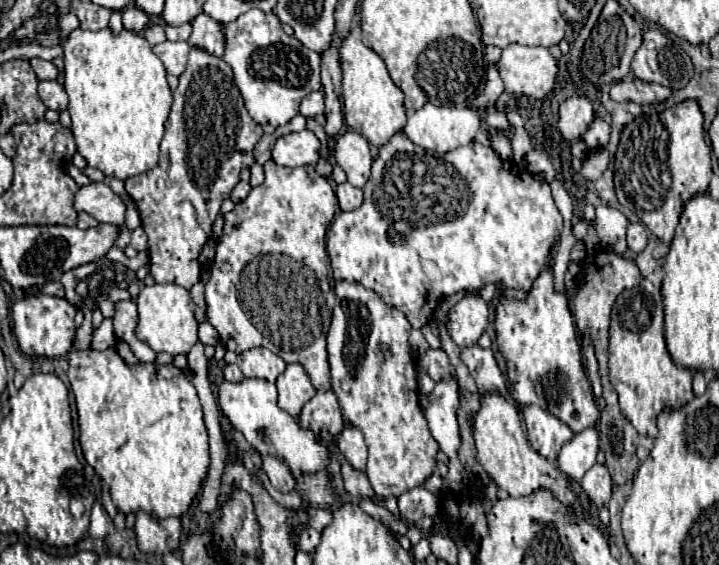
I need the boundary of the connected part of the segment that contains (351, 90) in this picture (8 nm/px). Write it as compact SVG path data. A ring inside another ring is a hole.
M354 26L338 48L342 64L342 100L344 100L344 120L346 124L362 134L370 144L382 146L390 136L400 132L406 124L404 94L392 82L384 60L370 48L362 44L360 26Z

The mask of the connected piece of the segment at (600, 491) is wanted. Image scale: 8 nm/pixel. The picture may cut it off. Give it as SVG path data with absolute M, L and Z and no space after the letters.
M594 464L582 478L580 482L582 494L594 504L594 506L604 506L610 500L612 494L612 478L610 472L604 464Z

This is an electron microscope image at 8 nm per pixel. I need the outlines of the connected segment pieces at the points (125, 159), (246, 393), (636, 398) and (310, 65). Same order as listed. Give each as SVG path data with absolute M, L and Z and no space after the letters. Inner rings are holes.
M110 28L98 32L72 30L64 46L64 90L70 98L68 112L72 116L72 132L78 152L86 158L88 166L102 170L106 176L126 180L130 176L152 170L158 164L158 148L164 134L164 122L168 120L172 106L172 92L166 82L166 70L162 60L152 52L152 46L144 36L122 30L114 34Z
M244 378L240 382L224 380L218 386L216 402L220 410L228 416L230 424L244 434L244 438L260 452L260 454L274 454L284 458L292 470L292 474L314 474L326 466L326 448L316 440L310 430L302 430L288 412L280 410L276 404L276 386L260 380L260 378Z
M650 280L624 290L614 308L610 322L610 382L614 384L620 400L622 414L632 422L638 434L656 438L656 418L664 406L682 406L694 398L692 370L678 366L664 340L664 306L660 292Z
M248 10L238 20L224 24L224 36L226 50L222 58L234 70L234 82L254 122L284 126L298 114L300 100L322 88L320 56L302 46L294 36L282 32L280 20L274 14Z

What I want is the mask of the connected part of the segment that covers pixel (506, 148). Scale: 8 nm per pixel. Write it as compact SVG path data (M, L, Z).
M490 132L488 140L490 140L490 146L492 146L492 150L494 150L498 156L502 156L502 160L508 160L508 158L512 158L512 144L510 144L510 140L508 140L504 134Z

